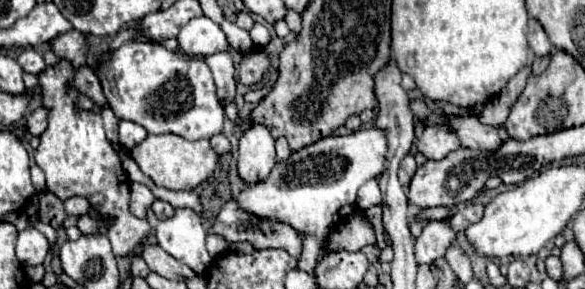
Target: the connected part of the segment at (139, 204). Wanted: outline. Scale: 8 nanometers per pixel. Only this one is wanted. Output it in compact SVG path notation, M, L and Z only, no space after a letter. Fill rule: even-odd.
M131 183L131 211L139 217L145 217L145 209L155 201L157 197L153 191L141 183Z

